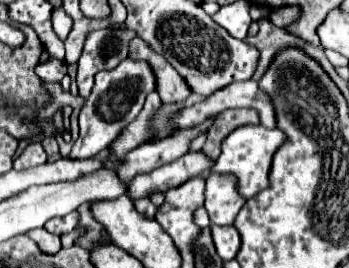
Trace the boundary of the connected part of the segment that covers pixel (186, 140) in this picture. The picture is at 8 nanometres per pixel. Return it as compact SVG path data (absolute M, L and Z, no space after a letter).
M209 118L193 128L179 128L165 140L147 142L147 144L135 148L135 152L131 152L131 156L127 156L127 168L123 168L123 176L127 176L127 180L131 180L137 174L151 172L163 164L169 164L169 162L181 158L183 154L187 154L191 150L191 142L199 134L207 134L207 130L213 126L213 122L215 122L215 118Z

